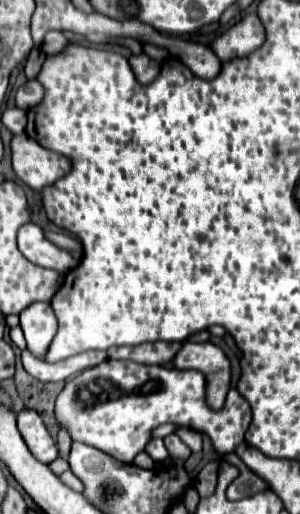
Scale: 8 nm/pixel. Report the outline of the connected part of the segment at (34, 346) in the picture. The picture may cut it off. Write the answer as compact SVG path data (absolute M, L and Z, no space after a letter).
M50 302L30 304L20 314L20 326L24 330L28 350L32 354L36 354L38 358L42 358L58 330L58 320L56 320L56 314L54 314Z

